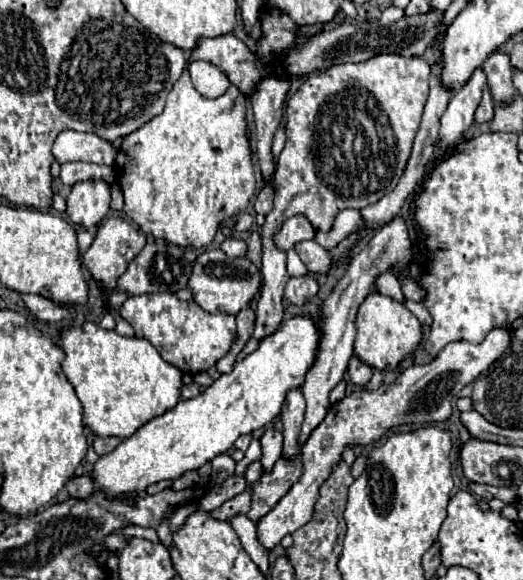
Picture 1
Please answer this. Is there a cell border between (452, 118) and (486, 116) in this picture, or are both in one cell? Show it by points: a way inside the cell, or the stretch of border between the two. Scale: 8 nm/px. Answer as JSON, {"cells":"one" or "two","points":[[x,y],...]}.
{"cells":"two","points":[[476,126],[475,113],[478,109],[478,106],[480,105],[483,89],[486,86]]}

